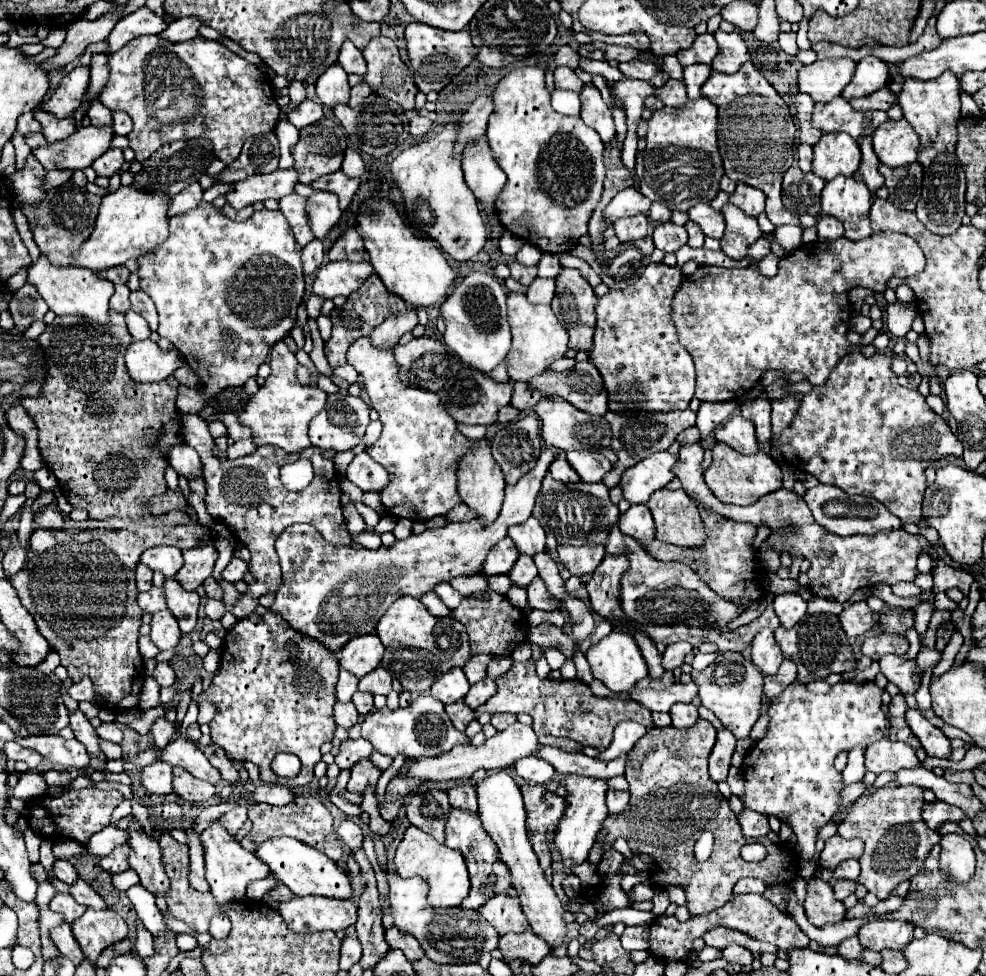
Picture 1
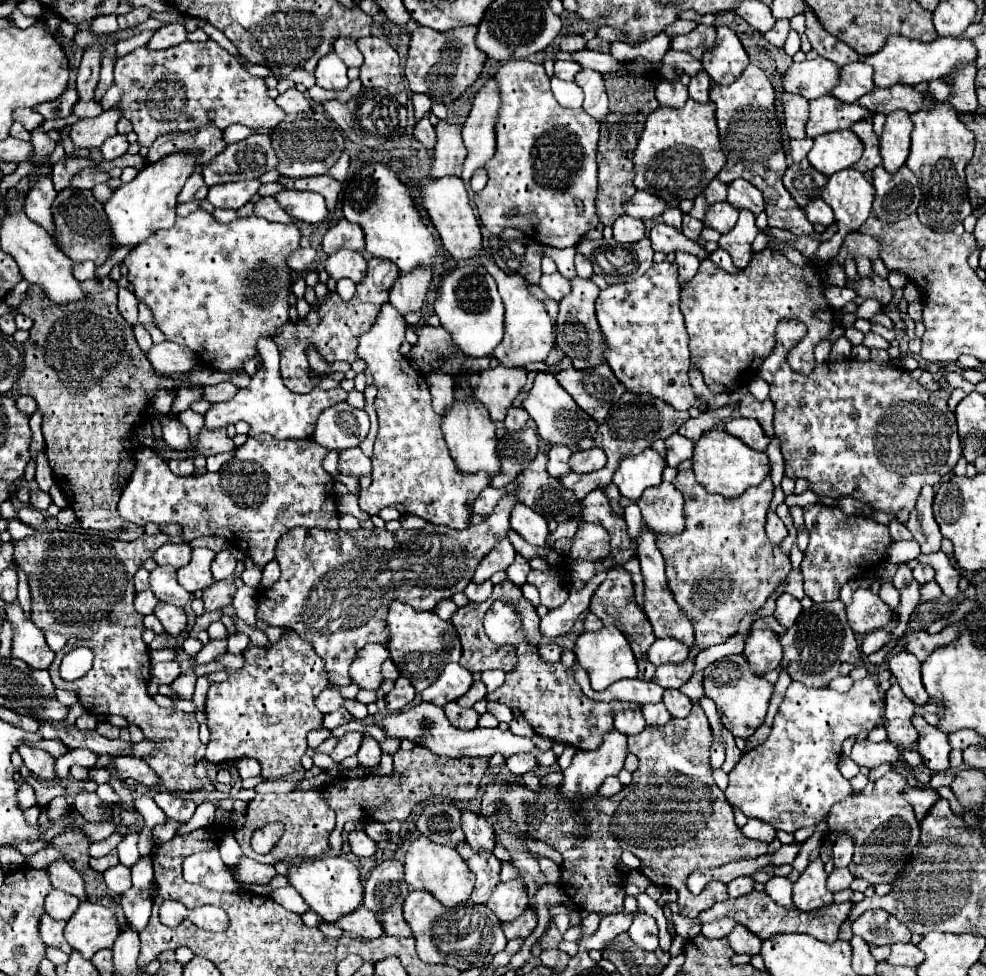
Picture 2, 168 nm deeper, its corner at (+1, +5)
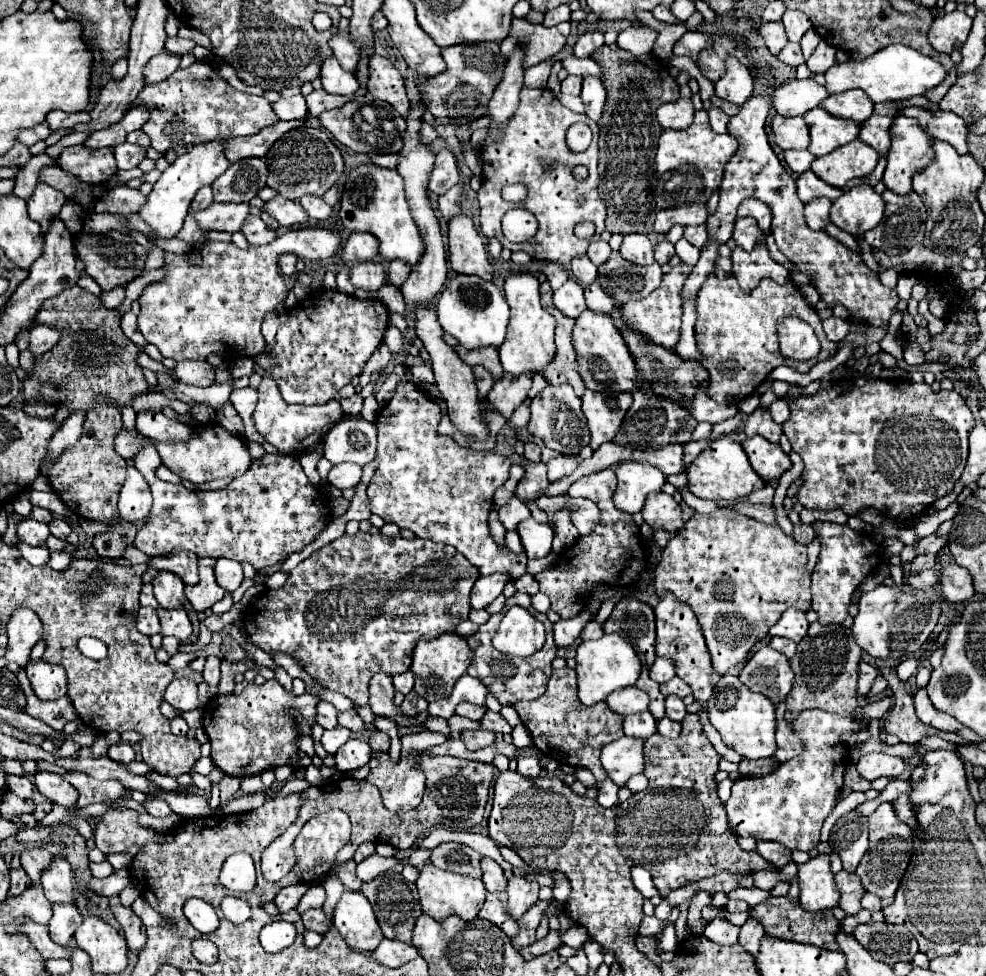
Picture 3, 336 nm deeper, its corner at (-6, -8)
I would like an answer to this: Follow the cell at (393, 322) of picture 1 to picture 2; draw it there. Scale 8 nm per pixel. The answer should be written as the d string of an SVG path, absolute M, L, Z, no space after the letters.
M415 267L409 273L401 273L389 293L389 303L401 313L419 311L425 301L425 293L431 283L431 267Z

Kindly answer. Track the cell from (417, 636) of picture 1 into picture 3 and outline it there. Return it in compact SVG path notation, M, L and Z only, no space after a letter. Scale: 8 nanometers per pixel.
M442 634L442 636L436 636L434 640L430 638L424 638L416 644L414 648L414 656L412 656L412 666L410 670L414 672L416 676L416 682L414 682L414 692L422 698L426 698L428 702L434 702L434 700L440 700L444 696L450 696L452 692L452 686L456 684L456 680L466 674L466 668L470 666L472 662L472 650L468 648L466 640L458 634Z

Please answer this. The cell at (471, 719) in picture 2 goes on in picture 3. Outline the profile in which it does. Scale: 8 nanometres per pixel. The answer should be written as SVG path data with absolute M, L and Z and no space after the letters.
M464 730L462 732L462 742L466 744L468 750L480 750L480 748L490 746L494 742L494 732L486 732L486 730Z

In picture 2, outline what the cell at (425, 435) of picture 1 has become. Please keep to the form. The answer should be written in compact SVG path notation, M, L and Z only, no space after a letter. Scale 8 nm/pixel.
M385 303L375 327L359 339L357 355L367 363L379 389L373 403L379 419L373 447L373 483L361 491L359 507L369 515L377 515L383 507L393 507L403 515L417 515L433 525L447 525L457 531L469 529L471 505L490 480L483 471L475 475L459 471L449 455L441 435L441 415L431 407L427 381L399 353L399 347L405 343L405 327L403 315L391 303Z

